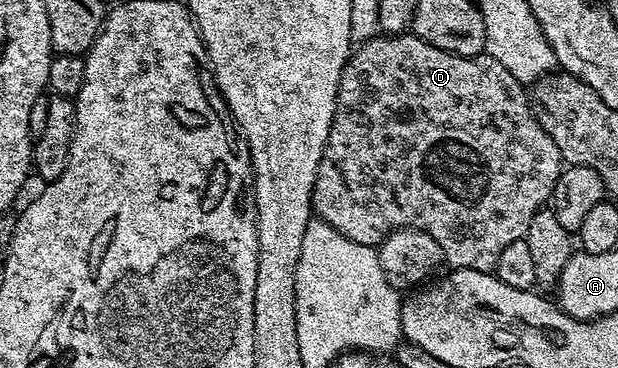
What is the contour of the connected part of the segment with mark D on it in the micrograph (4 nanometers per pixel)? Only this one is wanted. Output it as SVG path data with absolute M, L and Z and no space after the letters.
M405 31L395 35L377 35L353 48L346 67L342 71L340 90L336 96L336 114L330 127L328 142L318 167L316 182L312 188L312 211L319 220L330 223L334 231L354 239L354 243L378 247L388 238L388 234L398 229L420 229L442 247L445 262L452 269L473 269L491 273L498 263L498 255L510 243L521 240L530 227L530 219L539 209L545 208L552 200L552 192L562 172L560 148L546 135L536 113L532 110L530 93L520 84L498 59L487 55L459 57L442 51L422 39Z

